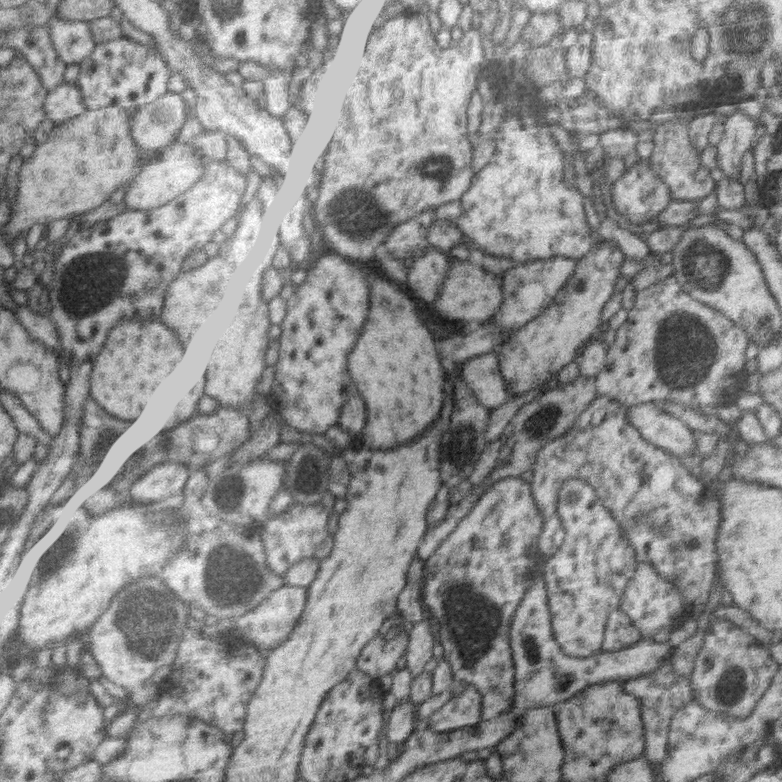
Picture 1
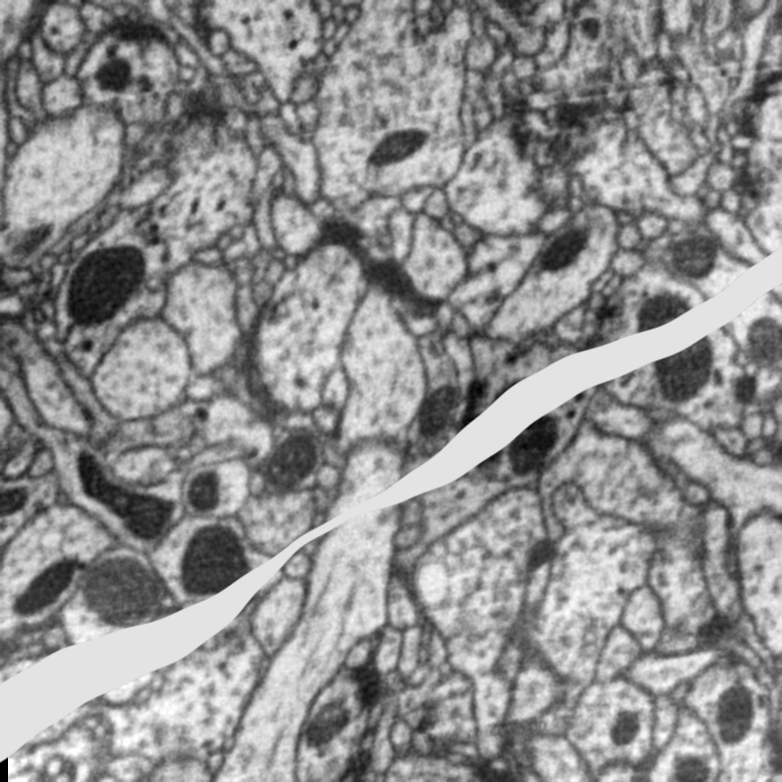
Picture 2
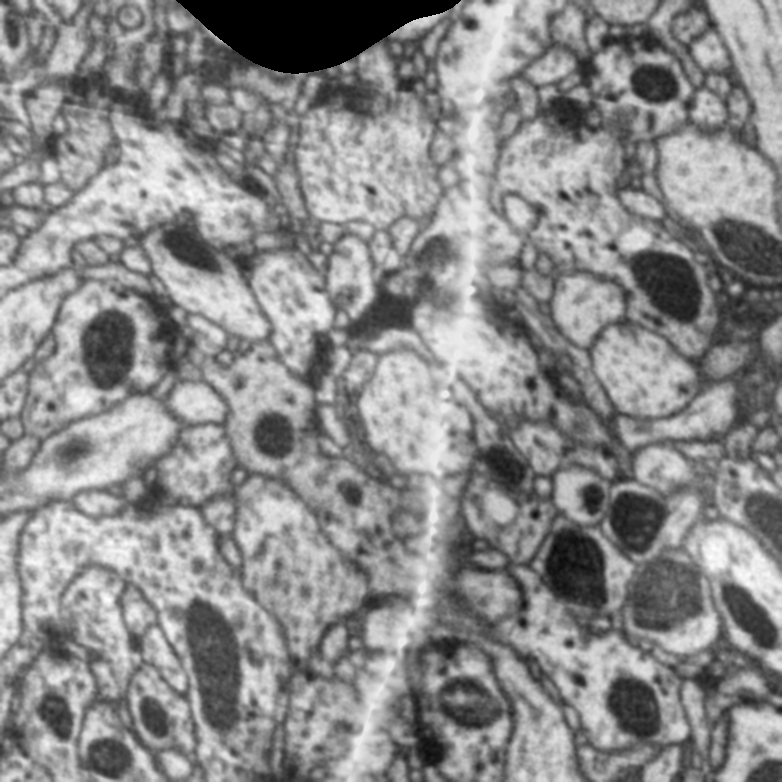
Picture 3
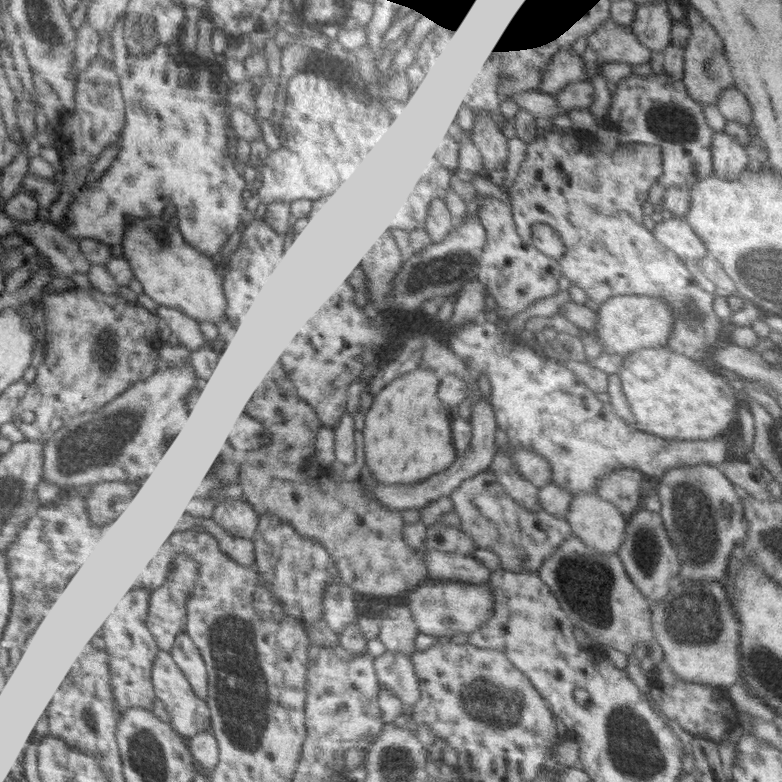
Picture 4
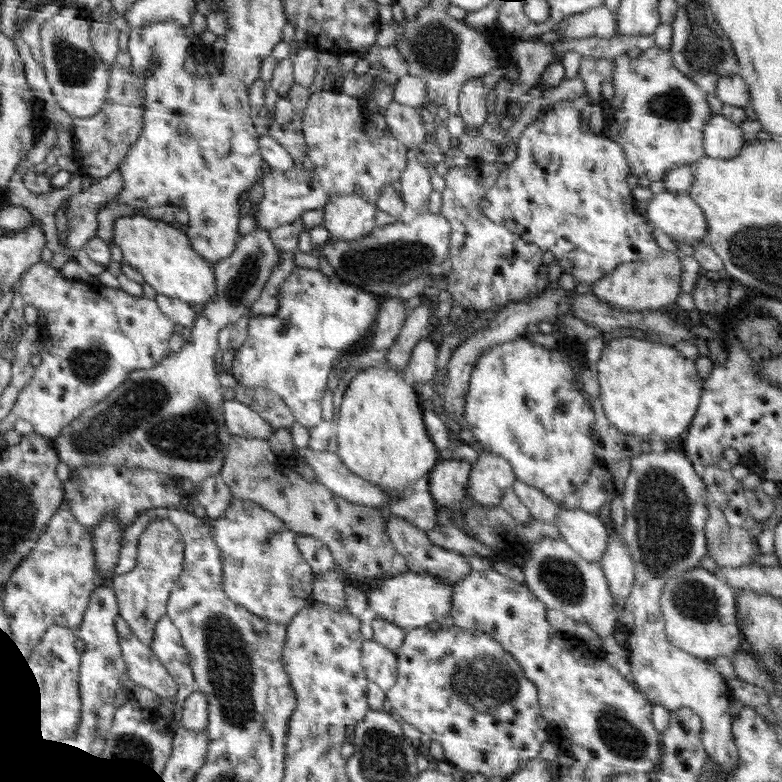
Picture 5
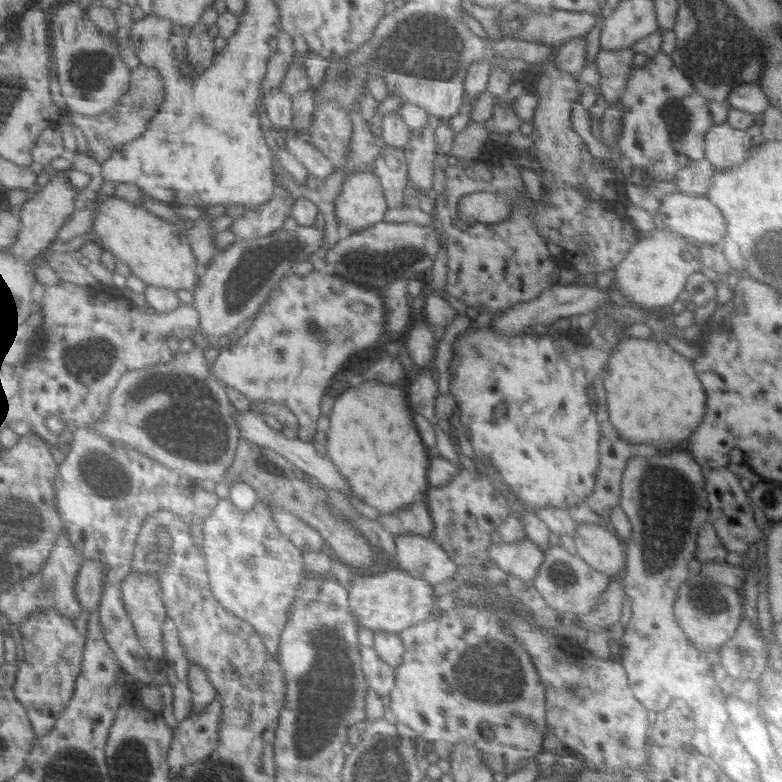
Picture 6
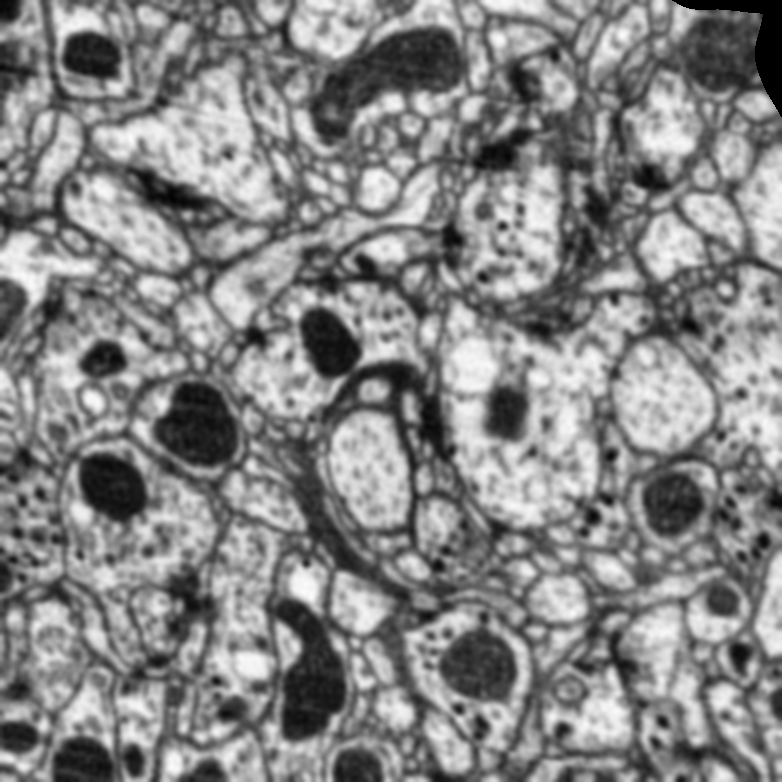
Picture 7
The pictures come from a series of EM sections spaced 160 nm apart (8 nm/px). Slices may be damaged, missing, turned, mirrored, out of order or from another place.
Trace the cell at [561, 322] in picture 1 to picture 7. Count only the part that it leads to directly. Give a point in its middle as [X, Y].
[100, 203]

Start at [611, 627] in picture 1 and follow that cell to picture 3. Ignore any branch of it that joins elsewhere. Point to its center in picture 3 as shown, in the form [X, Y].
[154, 649]

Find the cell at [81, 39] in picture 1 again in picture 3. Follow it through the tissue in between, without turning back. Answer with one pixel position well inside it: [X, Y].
[709, 51]

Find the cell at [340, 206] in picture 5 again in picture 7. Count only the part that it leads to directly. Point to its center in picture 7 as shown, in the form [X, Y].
[377, 193]

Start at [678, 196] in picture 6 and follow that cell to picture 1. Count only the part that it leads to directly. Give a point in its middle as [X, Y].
[176, 167]

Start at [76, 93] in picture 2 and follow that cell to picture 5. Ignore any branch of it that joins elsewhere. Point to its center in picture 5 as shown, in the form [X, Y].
[723, 140]

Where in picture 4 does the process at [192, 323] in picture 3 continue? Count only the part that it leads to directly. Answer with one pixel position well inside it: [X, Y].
[187, 330]

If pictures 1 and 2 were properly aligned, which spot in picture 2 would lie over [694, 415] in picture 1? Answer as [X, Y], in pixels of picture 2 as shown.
[692, 423]

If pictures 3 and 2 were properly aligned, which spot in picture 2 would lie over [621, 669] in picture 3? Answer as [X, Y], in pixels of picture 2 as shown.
[178, 700]

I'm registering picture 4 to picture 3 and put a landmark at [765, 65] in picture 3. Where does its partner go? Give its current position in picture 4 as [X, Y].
[781, 106]

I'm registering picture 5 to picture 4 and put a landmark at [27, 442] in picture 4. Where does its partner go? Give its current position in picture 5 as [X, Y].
[38, 432]

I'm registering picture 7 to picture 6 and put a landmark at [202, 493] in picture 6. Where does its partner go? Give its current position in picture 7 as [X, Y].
[209, 499]

